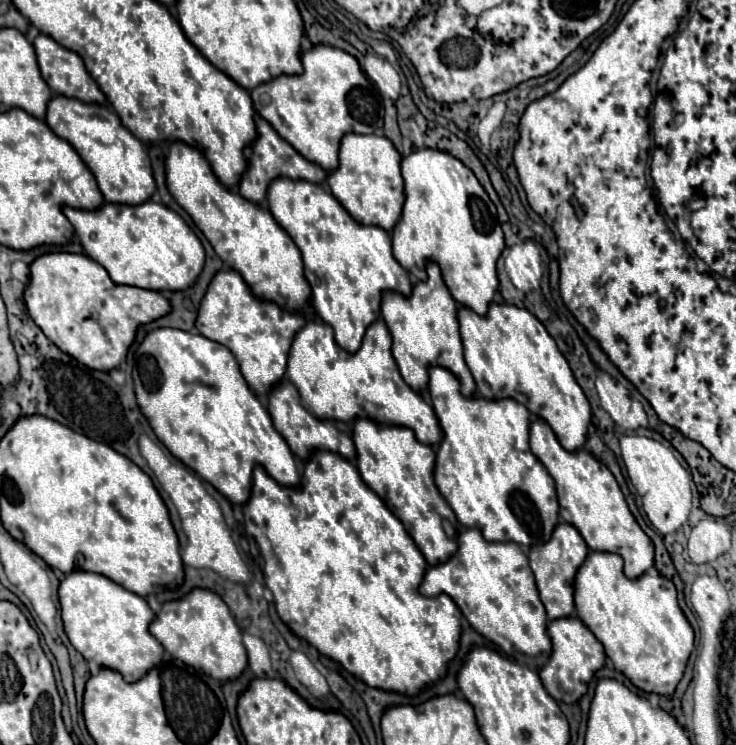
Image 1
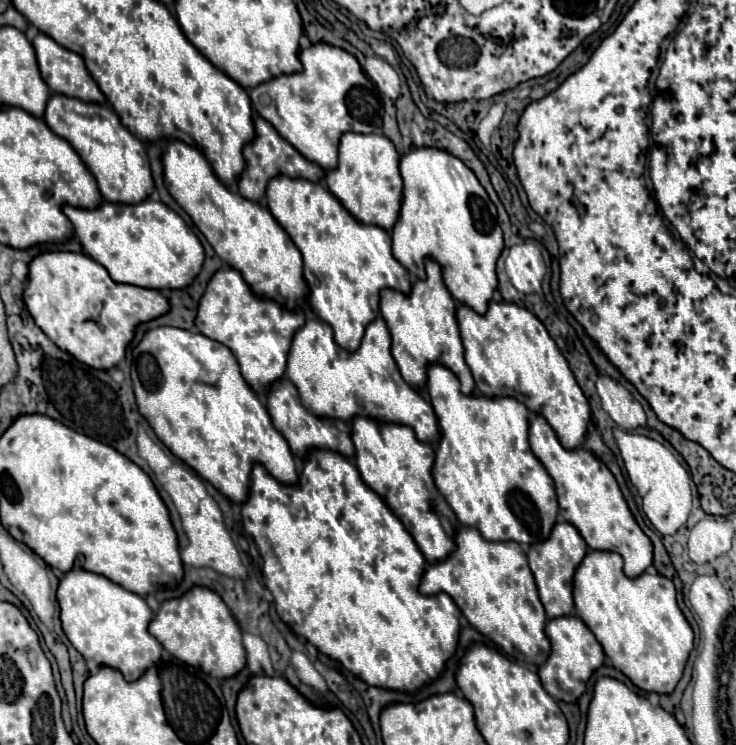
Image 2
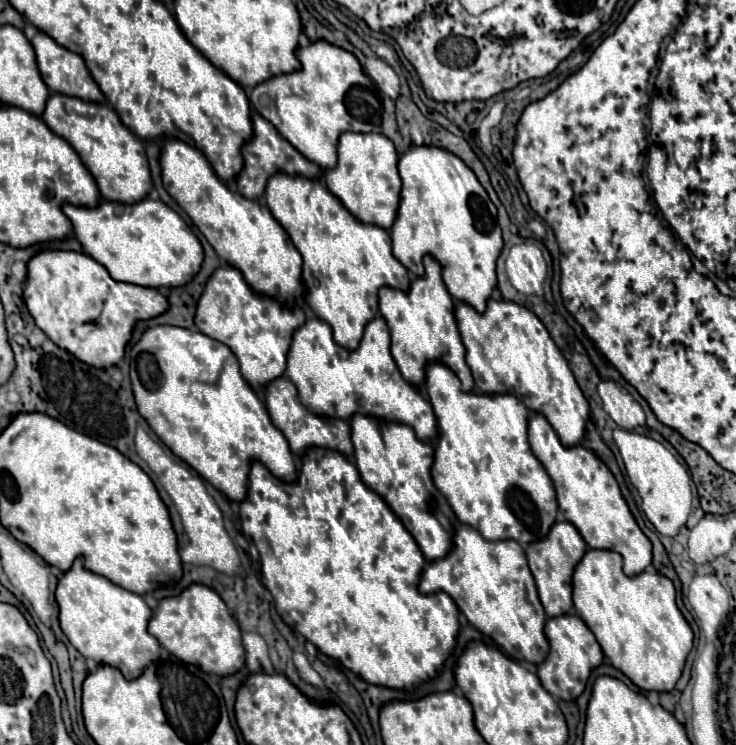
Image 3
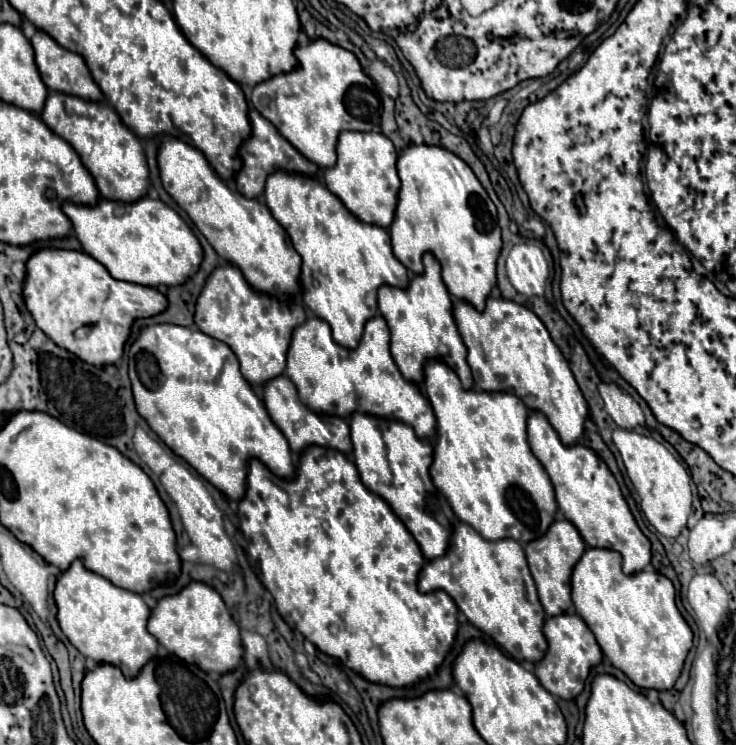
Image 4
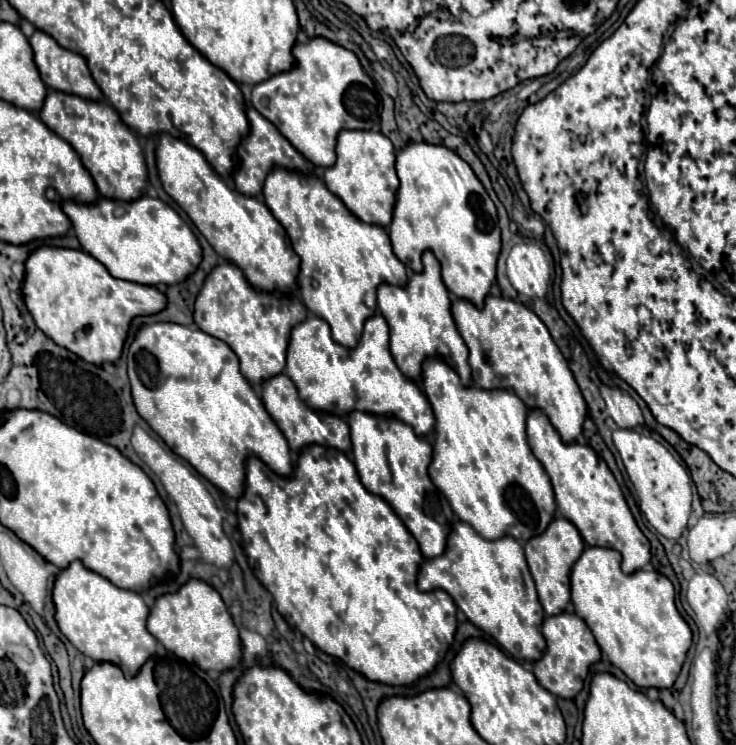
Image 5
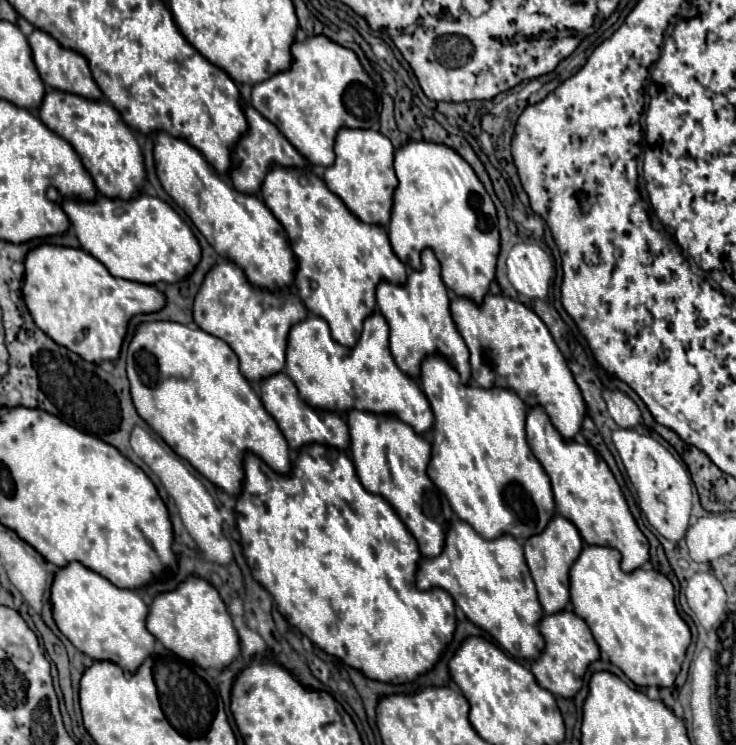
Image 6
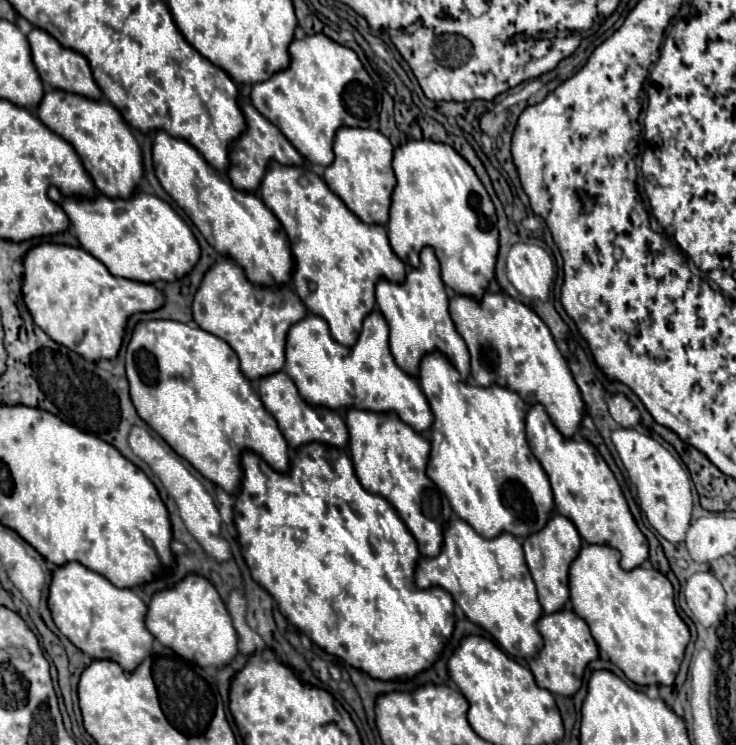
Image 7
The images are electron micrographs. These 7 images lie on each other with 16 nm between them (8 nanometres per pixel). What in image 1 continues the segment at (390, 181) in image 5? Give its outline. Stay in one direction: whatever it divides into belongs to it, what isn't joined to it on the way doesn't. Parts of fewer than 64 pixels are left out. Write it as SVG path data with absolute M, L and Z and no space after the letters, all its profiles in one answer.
M346 134L340 144L340 166L328 174L328 186L336 200L348 210L348 214L360 224L380 226L390 232L400 220L400 208L404 204L404 180L400 176L402 156L394 144L376 134Z

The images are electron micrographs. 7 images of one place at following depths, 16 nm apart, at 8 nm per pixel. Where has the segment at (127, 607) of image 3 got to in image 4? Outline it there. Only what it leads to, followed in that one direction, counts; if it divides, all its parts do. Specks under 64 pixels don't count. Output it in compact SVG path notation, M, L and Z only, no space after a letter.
M76 560L56 582L54 600L58 606L58 622L72 646L98 664L112 664L132 678L158 652L158 640L146 630L150 608L140 594L118 588L104 576L90 572Z

